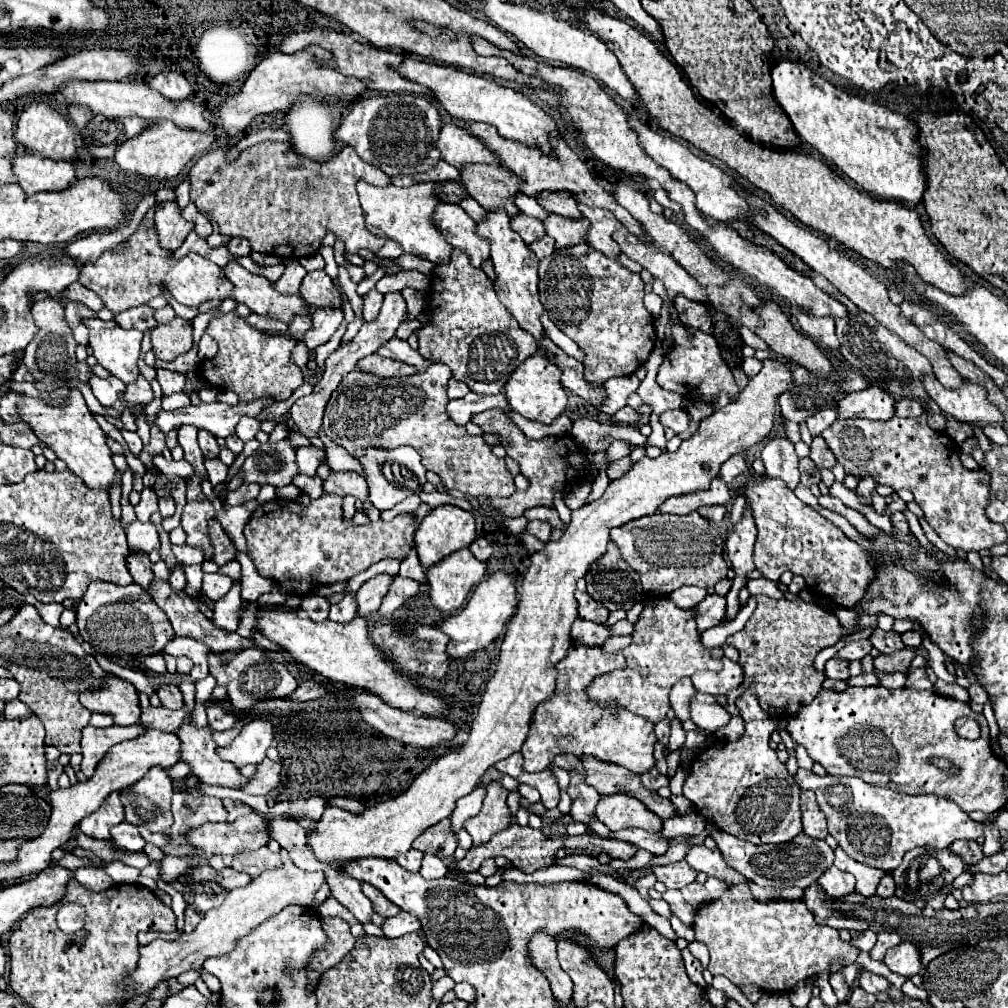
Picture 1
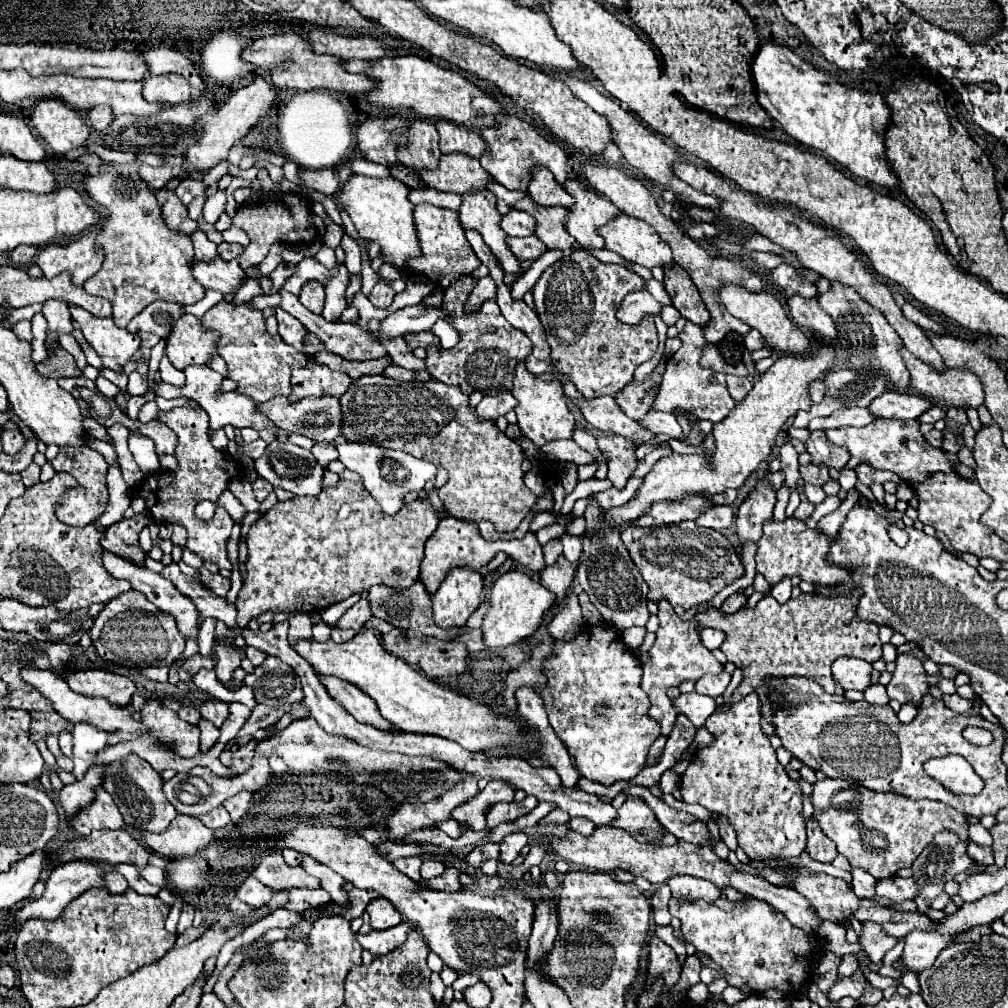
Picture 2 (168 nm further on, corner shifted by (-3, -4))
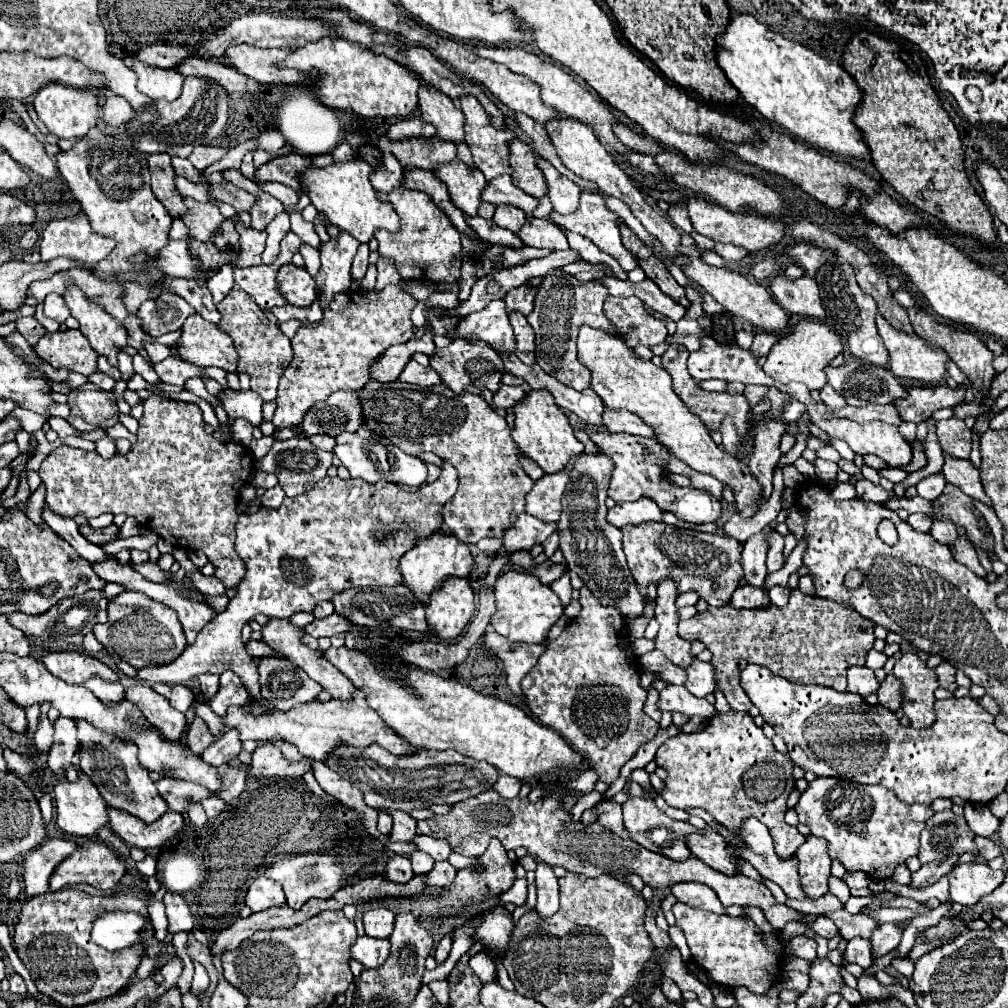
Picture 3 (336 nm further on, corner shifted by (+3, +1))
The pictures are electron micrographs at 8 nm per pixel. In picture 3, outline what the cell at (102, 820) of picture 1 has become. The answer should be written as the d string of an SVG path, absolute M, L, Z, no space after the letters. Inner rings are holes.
M79 772L75 782L57 780L53 784L57 804L57 824L73 836L93 836L107 824L107 804L87 774Z

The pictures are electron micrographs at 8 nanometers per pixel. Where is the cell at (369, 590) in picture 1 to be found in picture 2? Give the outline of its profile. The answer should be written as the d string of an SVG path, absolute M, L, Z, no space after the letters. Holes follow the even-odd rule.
M363 597L363 599L359 599L349 611L345 611L345 615L335 623L337 627L343 627L343 629L355 629L355 631L359 631L369 619L373 617L373 613L371 613L371 605L369 605L369 601Z

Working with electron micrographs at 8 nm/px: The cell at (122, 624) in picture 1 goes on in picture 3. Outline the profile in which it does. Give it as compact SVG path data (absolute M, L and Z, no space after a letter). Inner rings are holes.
M127 590L121 592L119 596L111 598L107 610L109 620L105 624L97 624L93 628L93 634L113 658L125 660L133 668L169 664L177 660L177 656L181 656L181 652L187 648L187 640L175 610L143 596L141 592L127 592Z

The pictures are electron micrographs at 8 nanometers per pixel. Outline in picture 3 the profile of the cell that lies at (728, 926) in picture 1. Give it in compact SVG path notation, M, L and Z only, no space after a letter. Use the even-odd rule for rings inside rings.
M675 904L673 914L677 926L687 938L693 960L721 986L741 988L745 986L753 994L765 994L781 974L781 956L771 952L755 934L755 922L743 918L731 918L727 914L717 916L713 912L689 908L687 904Z

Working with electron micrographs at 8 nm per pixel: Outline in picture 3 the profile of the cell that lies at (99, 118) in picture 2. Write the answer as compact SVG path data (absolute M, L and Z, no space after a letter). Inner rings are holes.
M107 96L103 102L103 122L109 126L121 126L133 120L131 104L121 96Z

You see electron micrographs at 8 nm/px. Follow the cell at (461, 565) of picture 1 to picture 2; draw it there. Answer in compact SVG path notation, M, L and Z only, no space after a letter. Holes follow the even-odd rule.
M455 567L447 573L433 597L433 619L439 627L465 625L469 615L481 605L483 575L475 569Z

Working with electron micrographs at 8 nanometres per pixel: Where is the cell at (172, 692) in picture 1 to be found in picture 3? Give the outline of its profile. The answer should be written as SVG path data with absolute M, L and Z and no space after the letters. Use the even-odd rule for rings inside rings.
M195 718L189 732L187 732L187 746L193 754L203 754L203 750L215 740L211 732L207 732L207 724L201 718Z

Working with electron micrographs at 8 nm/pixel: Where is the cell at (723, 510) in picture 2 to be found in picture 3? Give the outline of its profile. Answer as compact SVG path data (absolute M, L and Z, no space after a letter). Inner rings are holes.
M595 432L591 434L591 440L599 446L603 454L607 454L615 462L611 486L609 486L609 498L615 502L627 502L627 500L639 500L639 498L651 498L663 512L675 514L683 522L691 524L705 524L715 522L721 516L721 502L717 502L707 490L699 488L679 488L667 480L667 458L669 450L661 446L655 438L641 438L641 436L629 436L629 434L613 434L613 432Z

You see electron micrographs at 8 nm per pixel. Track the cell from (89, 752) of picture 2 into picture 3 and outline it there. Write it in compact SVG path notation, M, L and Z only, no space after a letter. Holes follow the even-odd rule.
M59 716L53 722L53 728L55 728L55 734L53 734L47 766L53 774L63 778L63 766L69 764L73 754L77 752L77 726L73 720Z

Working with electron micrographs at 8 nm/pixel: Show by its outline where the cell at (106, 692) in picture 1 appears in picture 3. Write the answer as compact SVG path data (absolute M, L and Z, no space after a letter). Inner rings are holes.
M45 652L41 656L45 668L67 684L85 684L91 676L101 676L107 682L117 682L119 676L97 658L83 652Z

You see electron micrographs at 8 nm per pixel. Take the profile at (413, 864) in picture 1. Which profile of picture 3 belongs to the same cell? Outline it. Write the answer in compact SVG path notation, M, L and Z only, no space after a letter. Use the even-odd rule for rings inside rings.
M391 856L385 866L385 872L387 872L387 878L397 884L405 884L415 876L411 870L411 860L407 856Z

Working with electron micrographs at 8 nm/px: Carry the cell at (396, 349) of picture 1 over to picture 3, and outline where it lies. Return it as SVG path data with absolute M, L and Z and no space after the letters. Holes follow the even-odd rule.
M275 260L269 266L253 266L253 268L233 268L235 284L239 290L247 292L259 308L271 310L275 306L283 306L285 298L281 298L281 292L277 290L277 270L281 268L281 262Z

